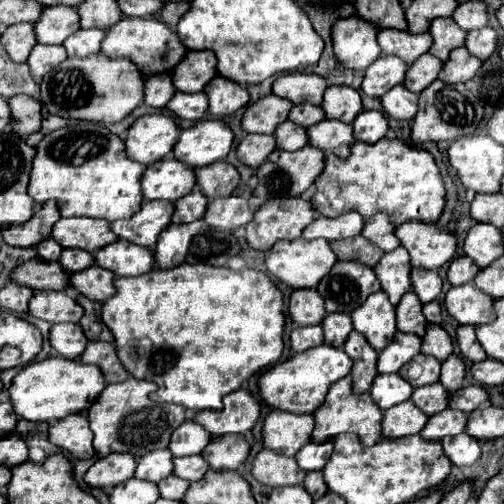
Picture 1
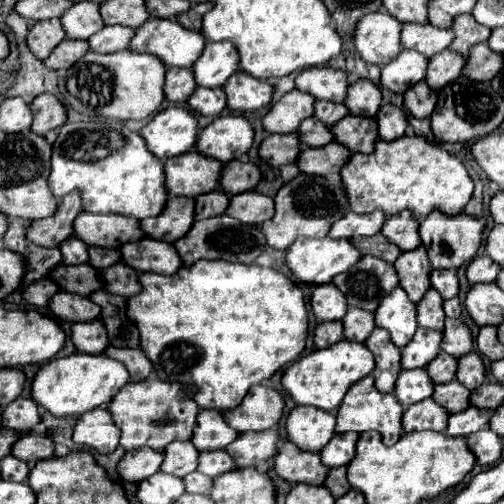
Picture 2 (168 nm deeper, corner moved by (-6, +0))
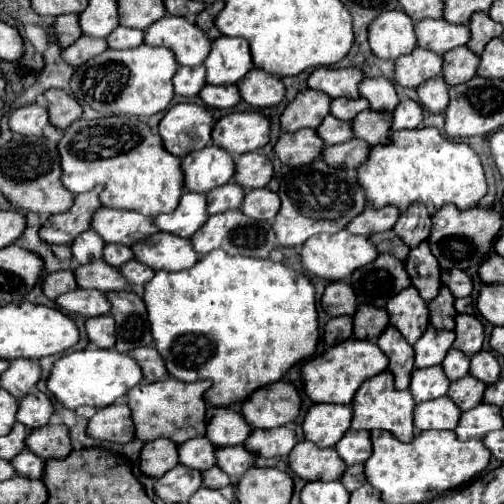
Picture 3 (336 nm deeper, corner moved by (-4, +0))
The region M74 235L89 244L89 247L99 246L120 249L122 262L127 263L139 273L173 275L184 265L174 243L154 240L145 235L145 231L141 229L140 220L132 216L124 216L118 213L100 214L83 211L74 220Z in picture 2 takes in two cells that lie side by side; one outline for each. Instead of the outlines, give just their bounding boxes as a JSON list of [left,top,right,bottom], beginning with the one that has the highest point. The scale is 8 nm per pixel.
[[74,211,145,248],[120,235,184,275]]

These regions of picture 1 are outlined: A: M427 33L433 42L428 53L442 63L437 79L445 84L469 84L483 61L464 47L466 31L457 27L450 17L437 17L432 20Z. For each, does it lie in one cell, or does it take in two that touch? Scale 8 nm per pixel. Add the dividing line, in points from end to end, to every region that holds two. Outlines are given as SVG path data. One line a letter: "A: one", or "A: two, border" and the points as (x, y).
A: two, border (463, 46), (455, 47), (442, 63)

